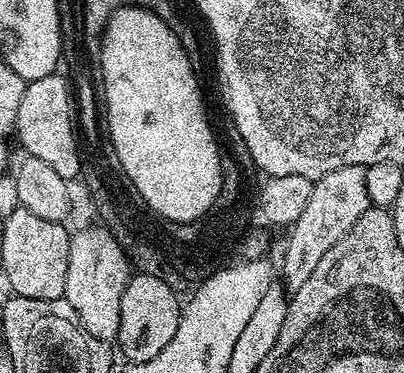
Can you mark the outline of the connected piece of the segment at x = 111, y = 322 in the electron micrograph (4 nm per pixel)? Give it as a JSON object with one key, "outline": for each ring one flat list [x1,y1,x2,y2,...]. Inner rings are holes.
{"outline":[[82,228,70,238,68,250,68,282,64,299,70,303,72,310,80,314,80,322,92,338,107,342,117,341,120,330,120,298,132,275,132,265,126,250,118,244,109,229]]}

